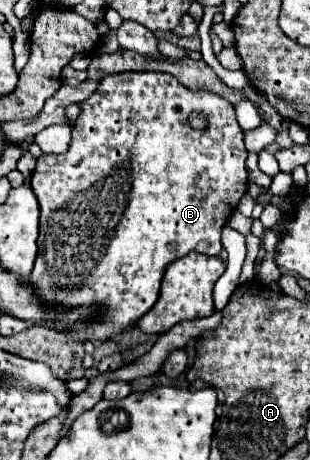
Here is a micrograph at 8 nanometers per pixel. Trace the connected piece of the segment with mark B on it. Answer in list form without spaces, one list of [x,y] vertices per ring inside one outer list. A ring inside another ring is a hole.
[[[121,72],[115,76],[105,76],[99,82],[97,92],[81,102],[81,116],[75,120],[73,130],[71,130],[71,144],[69,150],[65,154],[57,154],[57,156],[41,156],[35,172],[31,176],[31,186],[33,192],[37,194],[39,206],[41,206],[41,232],[39,232],[39,254],[35,260],[35,268],[31,272],[31,280],[33,280],[33,288],[37,290],[37,294],[43,298],[43,302],[47,302],[55,312],[63,312],[63,308],[73,308],[73,306],[89,306],[89,304],[101,304],[103,310],[95,316],[97,320],[91,322],[79,322],[77,326],[71,326],[69,334],[79,340],[91,340],[93,344],[99,344],[107,338],[113,338],[117,334],[121,334],[123,330],[127,330],[129,326],[135,324],[135,320],[139,320],[143,314],[147,314],[153,304],[157,302],[159,296],[159,286],[161,286],[161,278],[165,274],[165,268],[175,262],[177,258],[189,254],[189,252],[203,252],[203,254],[211,254],[211,256],[219,256],[219,252],[223,250],[221,246],[221,230],[227,222],[227,218],[233,214],[233,210],[237,210],[237,204],[241,200],[241,196],[247,192],[247,182],[249,182],[249,174],[247,174],[247,150],[243,144],[243,130],[239,128],[237,120],[235,120],[235,108],[231,104],[227,104],[227,100],[223,100],[221,96],[215,96],[213,92],[191,92],[187,88],[183,88],[183,84],[179,84],[179,80],[175,80],[175,76],[165,74],[165,72]],[[191,112],[203,112],[209,120],[209,128],[207,130],[193,130],[187,122],[187,116]]]

